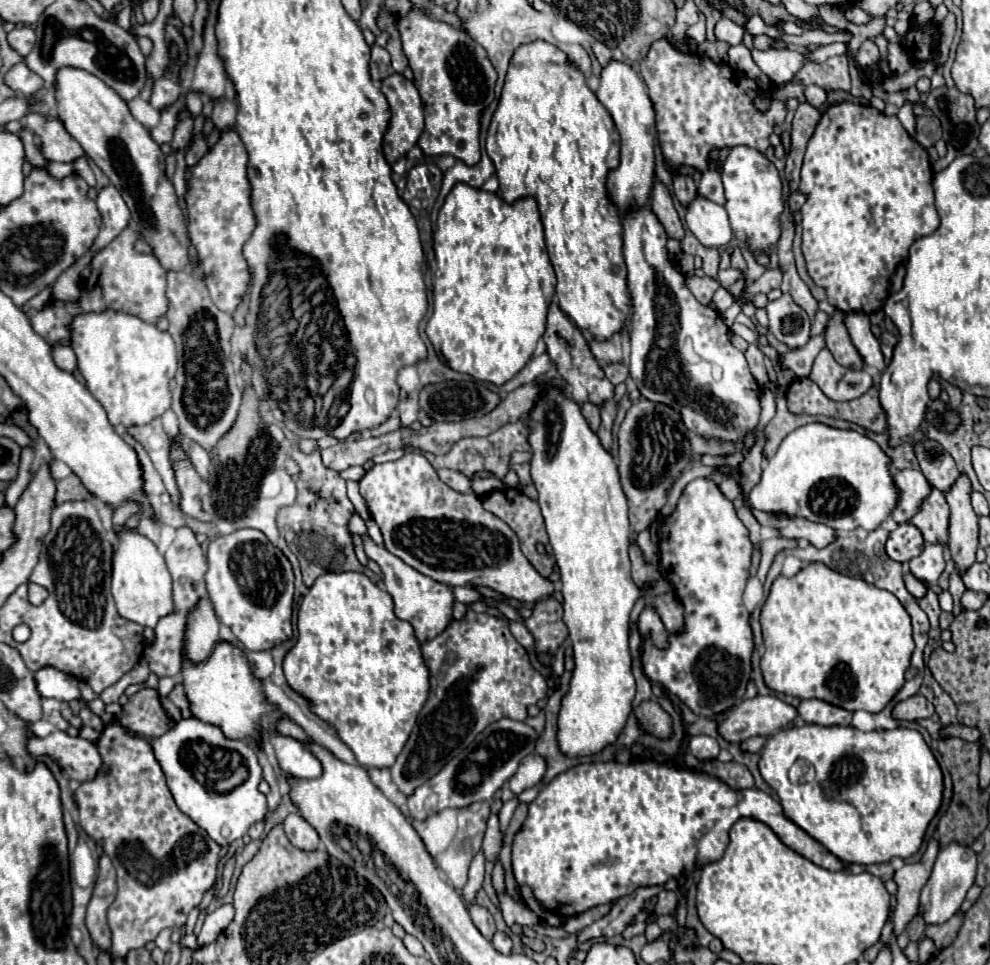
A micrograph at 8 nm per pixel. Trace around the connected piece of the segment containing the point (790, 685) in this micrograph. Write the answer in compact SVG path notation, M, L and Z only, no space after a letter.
M812 562L812 564L806 564L798 574L786 578L786 576L778 576L774 582L772 582L772 588L770 588L770 594L762 606L762 614L760 614L760 624L762 624L762 634L764 634L764 656L760 660L760 668L762 668L762 676L764 676L764 682L770 690L774 692L782 692L782 694L790 694L790 696L796 696L796 698L820 698L824 702L830 702L834 706L842 706L846 710L868 710L868 712L880 712L890 700L892 696L902 688L904 684L904 674L910 666L910 658L912 658L912 652L914 652L914 640L912 640L912 624L910 624L910 616L908 612L904 610L904 606L900 604L900 600L890 594L888 590L882 590L882 588L876 588L874 584L868 584L864 582L862 578L850 578L850 576L844 576L840 572L834 572L830 570L826 564L820 564L820 562Z

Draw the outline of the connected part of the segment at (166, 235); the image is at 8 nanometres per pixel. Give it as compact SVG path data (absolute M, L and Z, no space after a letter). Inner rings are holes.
M60 68L56 76L56 108L70 136L122 194L130 208L130 226L134 226L138 236L152 248L152 256L160 260L160 266L168 272L186 270L190 264L190 240L178 196L164 172L164 154L150 132L134 120L128 104L100 78L84 70Z

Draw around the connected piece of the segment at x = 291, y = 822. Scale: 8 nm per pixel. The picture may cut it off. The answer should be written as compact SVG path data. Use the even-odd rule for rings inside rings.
M290 814L286 816L282 824L288 840L302 850L316 850L318 848L318 832L300 816L300 814Z

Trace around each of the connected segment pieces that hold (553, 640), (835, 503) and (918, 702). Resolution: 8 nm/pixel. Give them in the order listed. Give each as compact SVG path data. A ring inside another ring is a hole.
M556 598L536 602L532 616L524 620L524 624L536 640L538 654L554 654L558 646L568 638L568 628L562 622L562 604Z
M820 422L804 424L790 432L782 440L778 452L766 460L762 480L750 492L750 504L756 510L802 516L812 522L828 524L834 530L874 530L892 514L892 508L896 508L898 498L900 494L896 492L896 484L892 484L890 458L874 440L856 430L840 430Z
M914 694L908 700L898 702L892 710L892 718L896 720L920 720L920 718L930 718L932 714L934 706L922 694Z

